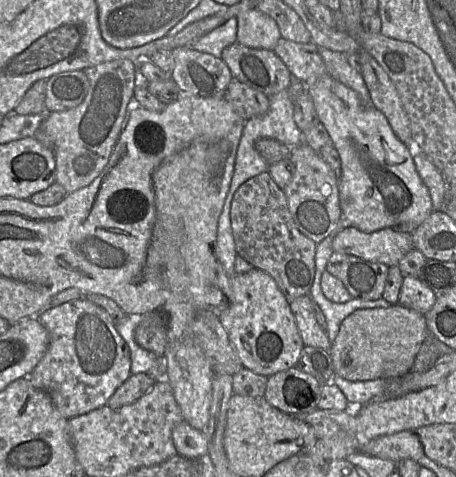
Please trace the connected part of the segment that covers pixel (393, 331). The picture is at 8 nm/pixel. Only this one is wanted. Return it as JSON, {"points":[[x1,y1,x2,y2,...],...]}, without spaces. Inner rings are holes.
{"points":[[401,304,356,310,341,322,329,350,335,374,350,381,399,379,410,371,422,343,429,335,424,314]]}

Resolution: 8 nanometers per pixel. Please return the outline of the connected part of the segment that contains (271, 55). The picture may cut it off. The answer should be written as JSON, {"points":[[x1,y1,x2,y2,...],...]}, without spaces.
{"points":[[235,42,222,51,220,58,234,78,268,97,287,91,293,78,287,66,273,50,251,48]]}

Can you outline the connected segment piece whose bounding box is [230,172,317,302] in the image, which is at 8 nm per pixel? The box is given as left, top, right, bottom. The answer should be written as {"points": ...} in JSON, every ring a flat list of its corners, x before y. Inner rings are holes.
{"points":[[268,172,248,179,237,189,230,220,238,256,268,273,289,302,310,293,315,277,317,244,297,229,284,192]]}

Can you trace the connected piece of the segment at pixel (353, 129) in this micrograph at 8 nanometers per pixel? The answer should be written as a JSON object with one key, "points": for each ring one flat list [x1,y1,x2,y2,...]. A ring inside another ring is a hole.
{"points":[[330,74,304,85,313,101,317,119,326,128,340,157,339,201,346,225,365,233,388,227,405,233,414,232,435,209,429,190,417,173,411,147,398,139,382,112,371,103,364,102,357,92]]}

